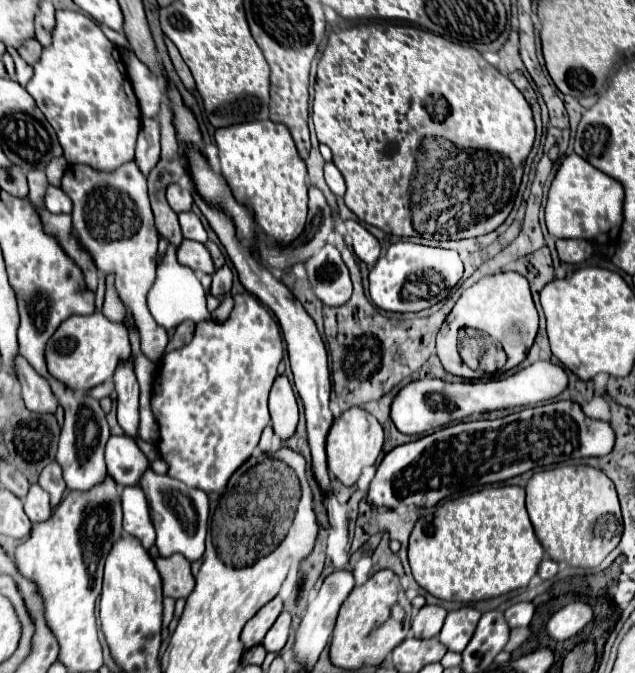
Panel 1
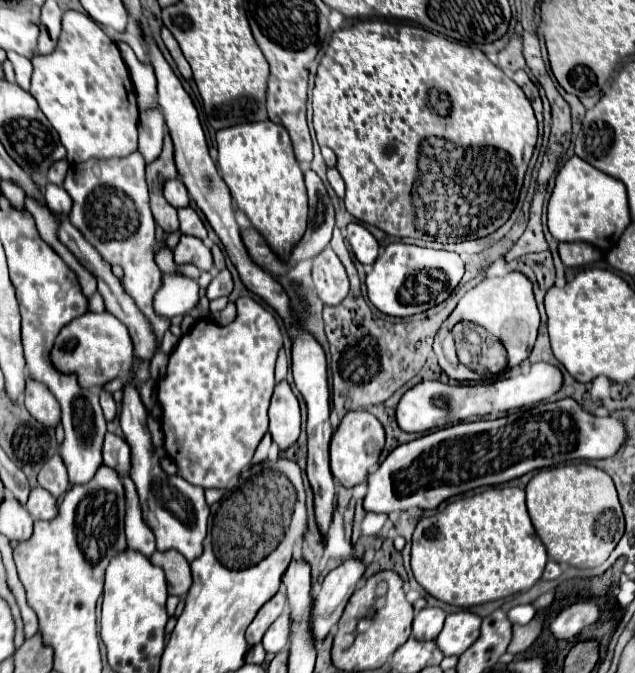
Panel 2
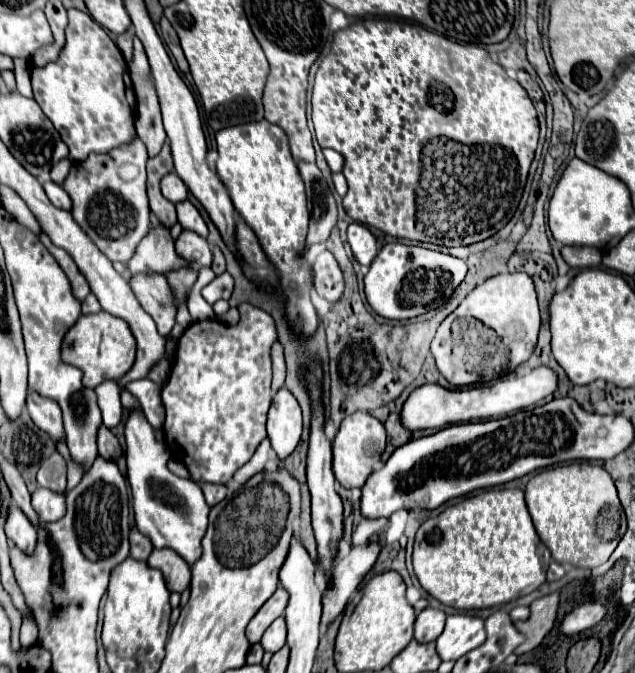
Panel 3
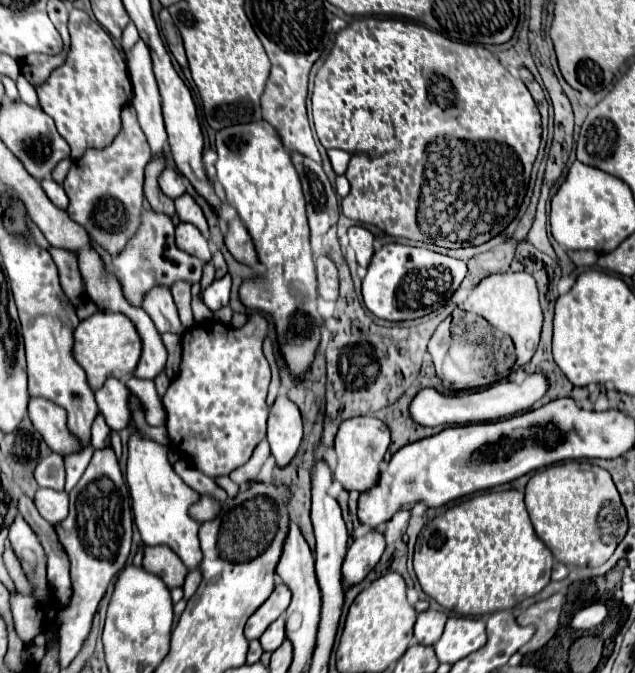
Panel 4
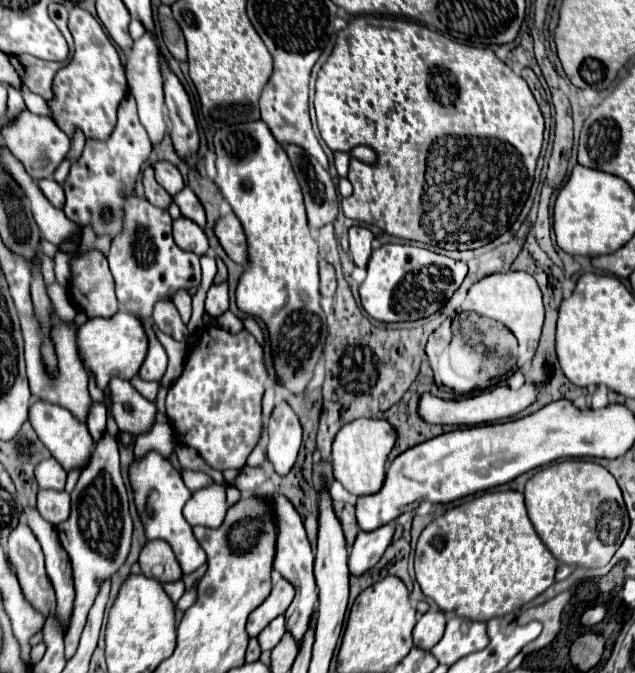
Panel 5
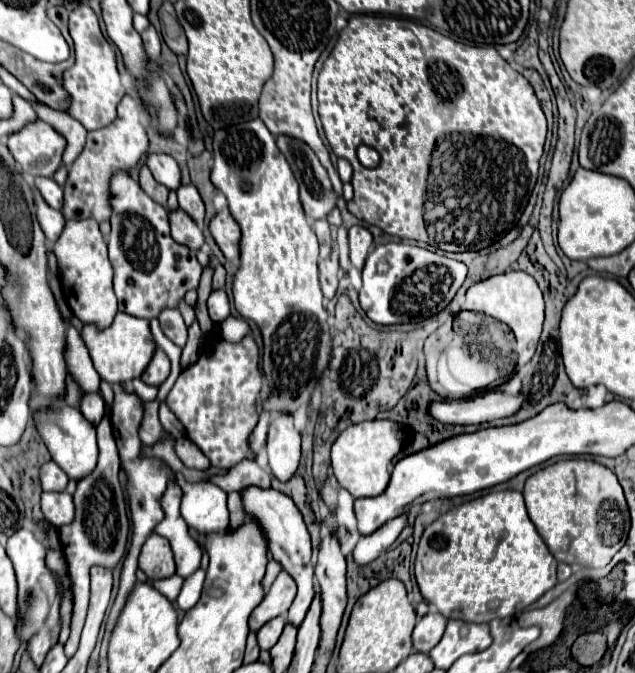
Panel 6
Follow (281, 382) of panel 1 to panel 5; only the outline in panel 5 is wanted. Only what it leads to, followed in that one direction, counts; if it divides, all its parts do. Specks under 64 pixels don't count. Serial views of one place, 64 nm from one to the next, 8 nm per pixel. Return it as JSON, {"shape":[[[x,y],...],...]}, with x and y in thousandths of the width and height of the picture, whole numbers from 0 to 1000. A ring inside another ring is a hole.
{"shape":[[[454,597],[435,600],[428,621],[419,633],[422,642],[422,684],[431,689],[438,704],[450,704],[469,678],[476,657],[476,633]]]}

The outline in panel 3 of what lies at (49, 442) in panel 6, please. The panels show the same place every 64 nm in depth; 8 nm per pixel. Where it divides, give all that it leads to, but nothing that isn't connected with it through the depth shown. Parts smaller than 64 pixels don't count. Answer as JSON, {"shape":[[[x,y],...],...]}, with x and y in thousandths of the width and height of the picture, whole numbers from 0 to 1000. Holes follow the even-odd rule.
{"shape":[[[47,582],[41,591],[41,606],[60,636],[76,642],[85,654],[101,651],[98,609],[82,591],[69,591],[60,582]]]}

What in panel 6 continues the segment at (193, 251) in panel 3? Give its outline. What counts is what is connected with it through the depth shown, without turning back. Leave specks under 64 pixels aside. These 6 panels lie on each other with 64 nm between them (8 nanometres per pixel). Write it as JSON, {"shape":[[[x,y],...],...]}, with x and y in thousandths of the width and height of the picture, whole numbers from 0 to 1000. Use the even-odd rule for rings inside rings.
{"shape":[[[280,309],[277,315],[268,315],[268,339],[271,339],[271,354],[280,363],[296,366],[306,374],[312,374],[321,366],[318,342],[309,336],[309,330],[290,312]]]}

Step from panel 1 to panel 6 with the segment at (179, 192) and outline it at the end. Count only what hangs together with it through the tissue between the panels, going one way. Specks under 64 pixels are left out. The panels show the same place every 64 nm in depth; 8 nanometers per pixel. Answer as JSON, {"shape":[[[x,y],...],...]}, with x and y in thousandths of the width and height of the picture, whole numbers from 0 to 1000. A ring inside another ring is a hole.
{"shape":[[[236,229],[230,238],[230,247],[243,259],[246,270],[258,273],[265,282],[283,279],[283,250],[271,232],[261,229]]]}

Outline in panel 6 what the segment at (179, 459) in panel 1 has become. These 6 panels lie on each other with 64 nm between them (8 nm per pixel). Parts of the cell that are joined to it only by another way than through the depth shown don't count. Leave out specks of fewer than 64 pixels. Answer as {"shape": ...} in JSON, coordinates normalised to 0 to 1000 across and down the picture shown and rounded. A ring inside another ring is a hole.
{"shape":[[[397,496],[384,499],[378,508],[359,508],[353,502],[331,502],[328,517],[315,523],[312,535],[299,541],[280,559],[277,571],[271,574],[261,600],[277,615],[277,621],[290,633],[293,651],[309,660],[321,678],[331,684],[337,695],[365,695],[387,681],[394,669],[394,645],[406,630],[406,585],[413,579],[413,553],[409,553],[409,520],[400,508]]]}

